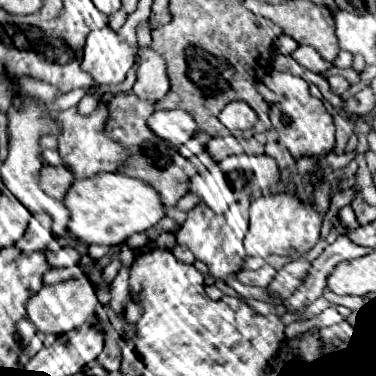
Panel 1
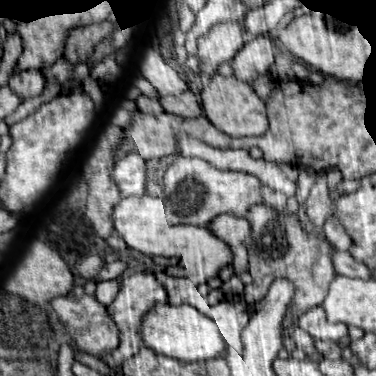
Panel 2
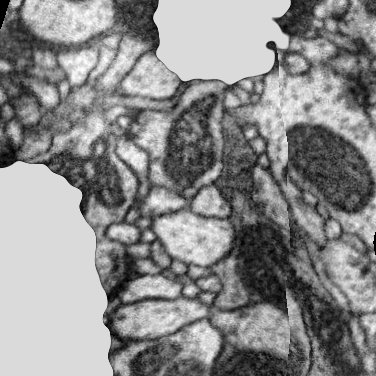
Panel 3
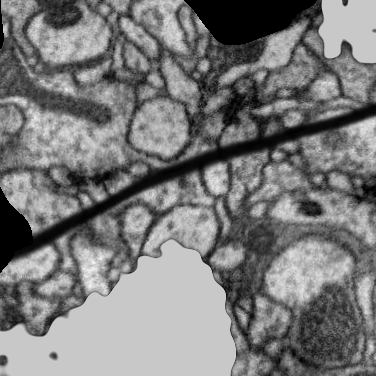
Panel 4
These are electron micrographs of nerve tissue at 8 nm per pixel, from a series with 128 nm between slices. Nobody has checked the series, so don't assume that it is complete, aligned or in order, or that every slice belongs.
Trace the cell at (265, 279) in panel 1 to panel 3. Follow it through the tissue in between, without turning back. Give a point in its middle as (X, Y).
(177, 365)

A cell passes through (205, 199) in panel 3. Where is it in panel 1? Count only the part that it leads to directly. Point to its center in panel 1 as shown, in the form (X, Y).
(171, 124)

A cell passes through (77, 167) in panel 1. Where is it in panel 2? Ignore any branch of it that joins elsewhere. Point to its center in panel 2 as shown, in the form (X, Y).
(196, 193)

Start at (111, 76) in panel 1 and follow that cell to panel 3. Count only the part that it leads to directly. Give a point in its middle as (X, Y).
(158, 76)

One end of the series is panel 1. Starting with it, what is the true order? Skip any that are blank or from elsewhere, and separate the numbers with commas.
1, 4, 2, 3

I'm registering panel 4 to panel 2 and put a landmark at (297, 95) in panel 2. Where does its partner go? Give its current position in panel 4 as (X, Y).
(99, 101)

